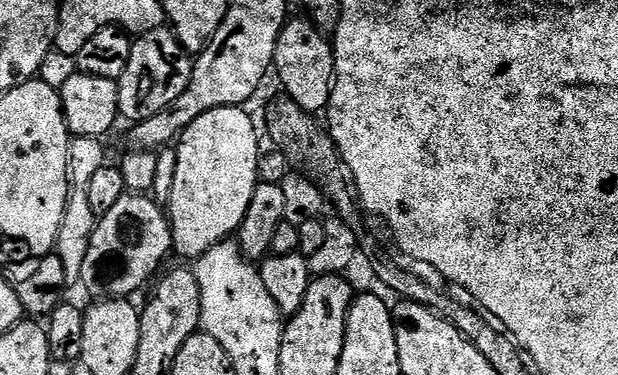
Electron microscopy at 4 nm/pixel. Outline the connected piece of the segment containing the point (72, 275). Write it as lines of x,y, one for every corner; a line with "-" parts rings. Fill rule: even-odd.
78,136
68,146
70,191
54,255
62,262
62,266
66,266
66,278
69,282
79,281
82,262
86,262
86,250
90,250
90,242
96,229
98,217
94,214
94,210
90,210
90,197
86,194
86,189
90,187
90,178
94,178
94,173
99,168
105,167
104,143
105,141
98,136

